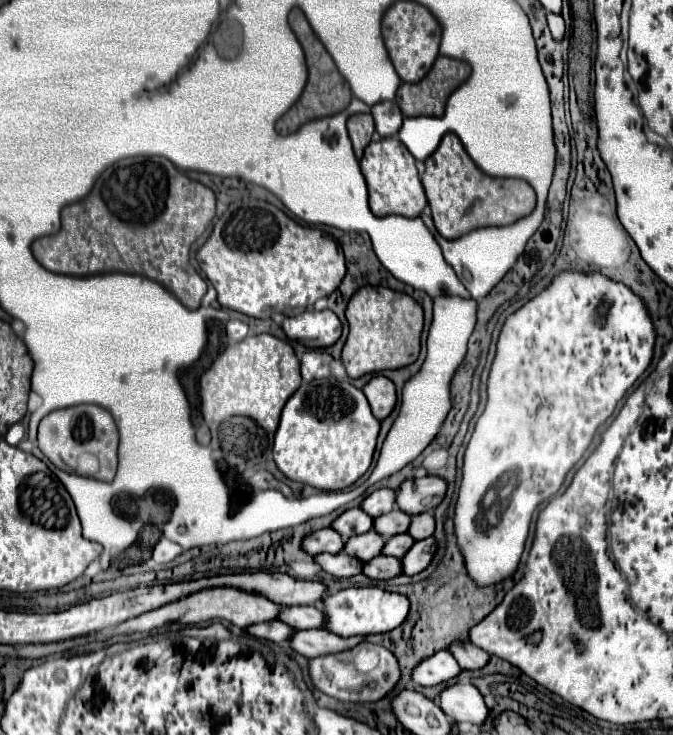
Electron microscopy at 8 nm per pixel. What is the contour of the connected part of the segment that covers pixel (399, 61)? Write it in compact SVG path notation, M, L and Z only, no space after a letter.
M396 1L382 19L382 37L384 45L388 49L388 55L392 59L392 65L402 81L418 83L418 71L420 79L430 71L434 59L438 57L438 45L440 45L440 33L438 23L434 15L416 1Z

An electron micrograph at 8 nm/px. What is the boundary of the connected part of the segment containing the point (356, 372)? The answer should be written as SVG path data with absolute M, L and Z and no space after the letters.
M364 285L350 297L346 321L348 339L342 349L342 361L352 379L384 369L400 369L418 359L424 317L422 307L410 295L396 293L388 287Z

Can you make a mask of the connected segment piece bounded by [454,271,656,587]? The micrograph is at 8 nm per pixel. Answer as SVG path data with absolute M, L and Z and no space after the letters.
M560 271L560 273L556 273L554 279L550 281L550 285L546 285L536 297L532 297L528 303L524 303L516 313L512 313L504 321L498 343L496 343L496 357L494 357L494 363L492 363L492 369L488 375L488 403L486 403L482 417L476 421L472 439L464 453L462 483L460 483L458 501L454 507L456 543L464 557L464 569L476 587L494 587L516 573L522 553L524 553L524 545L528 539L528 531L530 531L530 523L532 523L532 515L534 515L536 507L542 501L557 496L564 485L568 471L582 463L588 448L594 441L596 431L612 416L616 405L622 401L626 391L634 385L634 381L650 367L652 357L654 357L654 345L656 345L654 321L650 319L650 313L646 311L646 305L642 303L642 299L638 299L638 295L634 295L634 291L630 291L630 287L626 287L624 283L618 283L614 279L606 279L606 275L602 275L600 271L592 271L592 273Z

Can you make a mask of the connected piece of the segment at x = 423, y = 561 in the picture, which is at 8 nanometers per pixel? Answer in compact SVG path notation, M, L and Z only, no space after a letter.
M432 537L416 541L414 547L410 547L410 551L402 557L402 573L416 575L416 573L424 571L428 567L428 563L432 561L434 549L436 549L436 545L434 545Z

